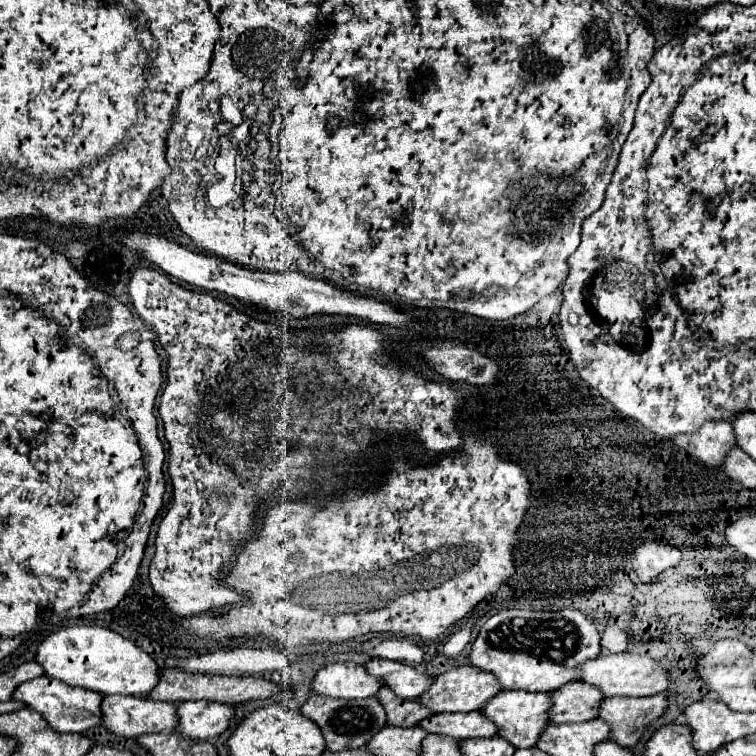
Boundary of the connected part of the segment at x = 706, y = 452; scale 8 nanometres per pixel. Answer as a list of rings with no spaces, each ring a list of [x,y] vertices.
[[[706,423],[696,435],[678,435],[674,443],[702,463],[722,467],[728,451],[736,447],[736,435],[730,423]]]

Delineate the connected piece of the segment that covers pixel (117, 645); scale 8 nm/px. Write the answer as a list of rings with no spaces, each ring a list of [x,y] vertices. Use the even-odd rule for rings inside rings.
[[[98,625],[67,627],[52,633],[40,643],[36,661],[44,667],[48,677],[98,691],[102,695],[146,695],[160,681],[160,667],[150,655],[120,633]]]

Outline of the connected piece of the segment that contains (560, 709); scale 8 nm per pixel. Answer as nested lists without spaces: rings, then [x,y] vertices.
[[[576,681],[560,687],[560,691],[552,691],[552,711],[550,721],[554,723],[570,723],[570,721],[590,721],[600,713],[600,703],[604,701],[604,693],[600,689],[590,687],[588,683]]]

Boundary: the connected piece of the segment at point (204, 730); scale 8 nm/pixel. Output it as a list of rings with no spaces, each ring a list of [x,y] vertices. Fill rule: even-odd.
[[[208,699],[178,703],[180,715],[178,733],[200,741],[212,741],[228,729],[234,713],[236,713],[234,705],[216,703]]]

